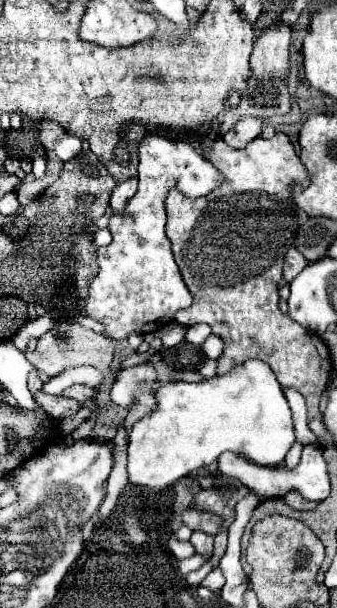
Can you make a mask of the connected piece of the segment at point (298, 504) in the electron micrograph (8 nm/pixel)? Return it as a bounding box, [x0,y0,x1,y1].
[284,491,316,511]

